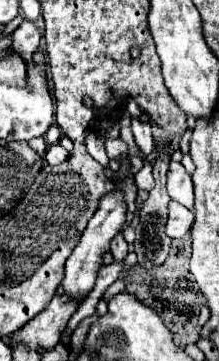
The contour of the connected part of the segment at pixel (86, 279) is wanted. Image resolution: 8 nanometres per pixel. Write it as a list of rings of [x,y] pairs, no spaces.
[[[115,188],[115,192],[107,194],[101,204],[99,210],[95,212],[95,216],[91,218],[87,230],[83,232],[79,244],[75,246],[75,250],[71,252],[67,264],[65,264],[65,278],[61,282],[63,290],[77,300],[83,300],[95,286],[95,278],[97,278],[97,270],[101,268],[101,258],[105,252],[109,252],[109,244],[113,240],[113,236],[119,232],[119,228],[125,222],[125,214],[127,214],[127,204],[125,204],[125,196],[119,188]]]

